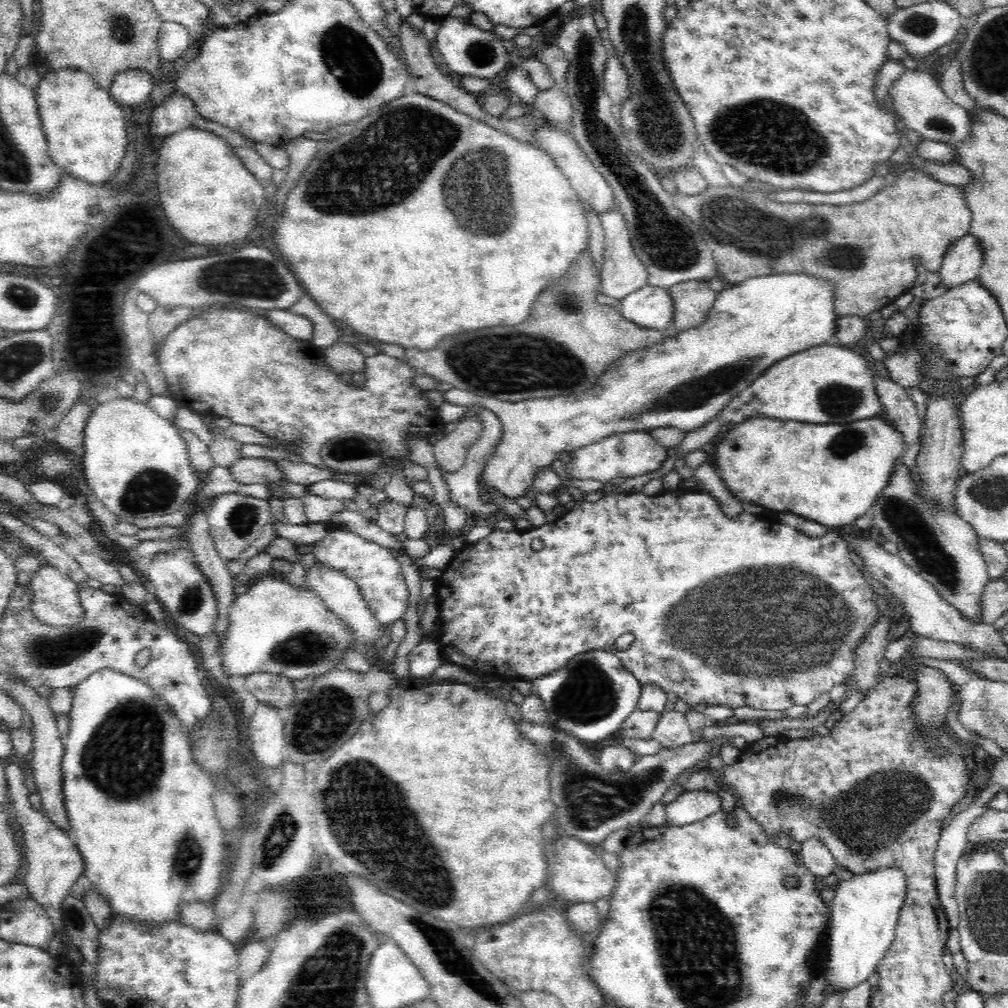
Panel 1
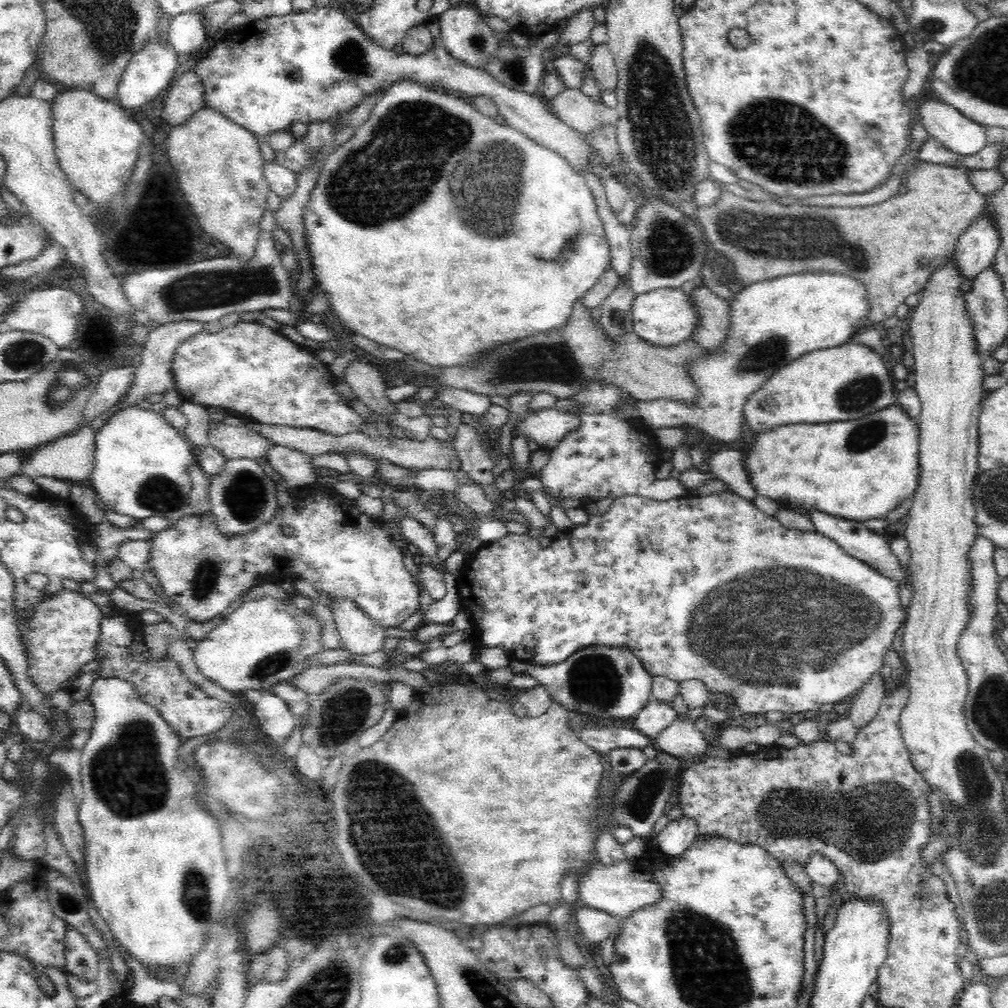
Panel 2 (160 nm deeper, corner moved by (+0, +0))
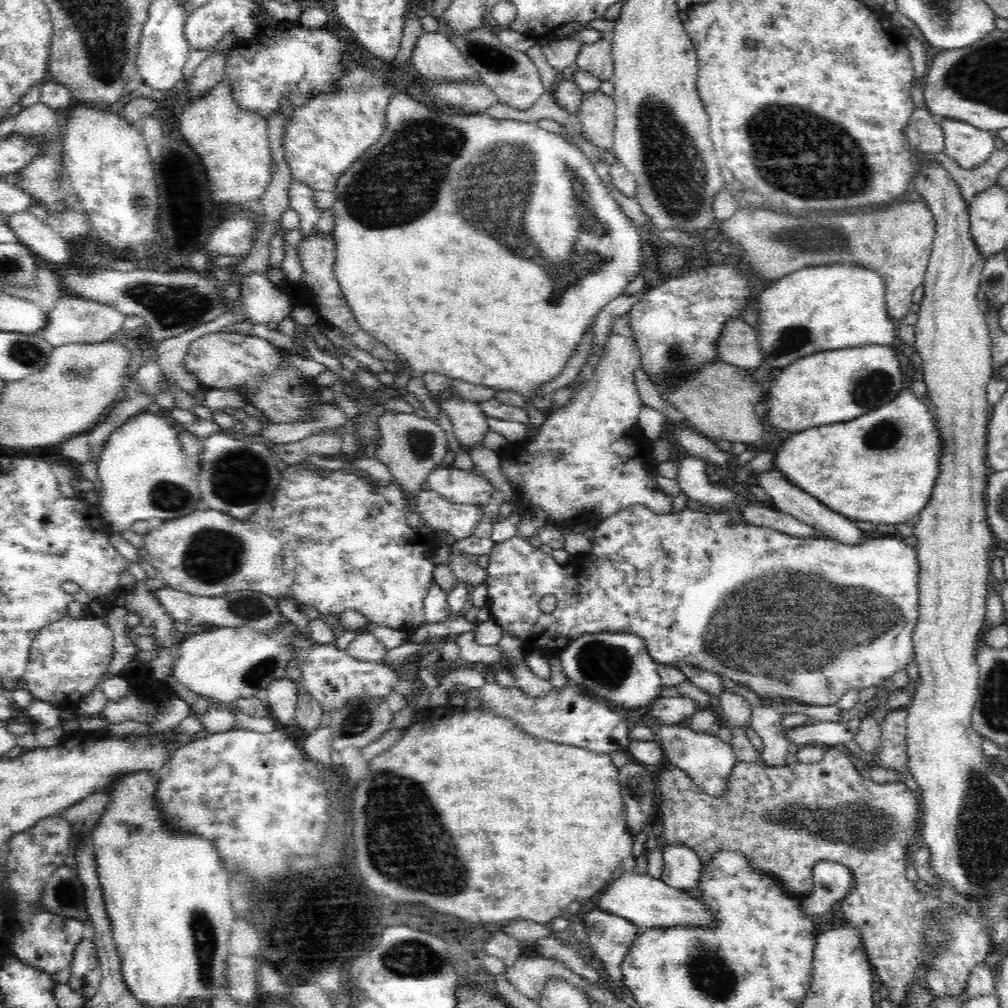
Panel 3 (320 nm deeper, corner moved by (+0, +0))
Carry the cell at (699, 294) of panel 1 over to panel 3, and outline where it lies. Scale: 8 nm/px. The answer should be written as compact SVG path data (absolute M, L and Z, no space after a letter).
M730 318L726 322L716 351L720 360L747 371L756 370L764 364L756 329L741 318Z

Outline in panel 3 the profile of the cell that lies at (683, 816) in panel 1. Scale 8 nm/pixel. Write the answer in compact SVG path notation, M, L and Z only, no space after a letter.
M665 846L662 851L663 875L661 879L674 888L690 892L700 884L702 870L699 856L687 846Z

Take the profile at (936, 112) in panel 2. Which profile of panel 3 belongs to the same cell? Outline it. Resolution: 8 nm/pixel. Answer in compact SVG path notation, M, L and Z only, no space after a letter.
M942 118L942 131L945 137L944 154L966 170L982 166L996 151L994 136L989 131L962 120Z

